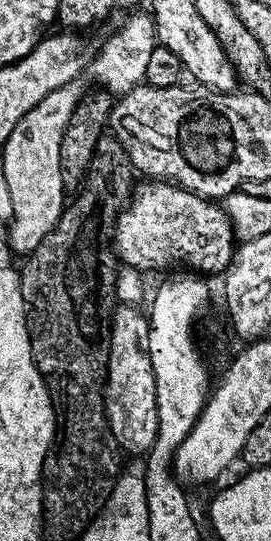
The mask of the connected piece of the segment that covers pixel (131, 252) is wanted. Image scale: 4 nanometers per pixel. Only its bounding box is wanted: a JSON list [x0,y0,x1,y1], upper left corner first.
[114,181,234,273]

